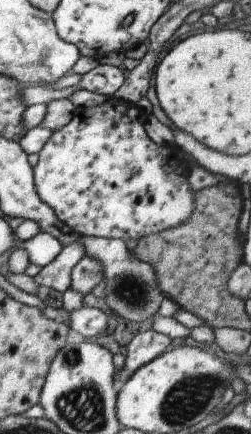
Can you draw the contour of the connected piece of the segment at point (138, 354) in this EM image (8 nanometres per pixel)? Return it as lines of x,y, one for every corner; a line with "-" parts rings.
152,329
135,334
126,346
125,363
121,369
115,370
112,382
126,380
137,368
162,354
171,343
171,337

